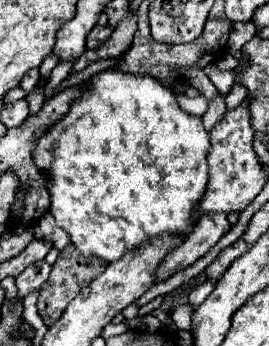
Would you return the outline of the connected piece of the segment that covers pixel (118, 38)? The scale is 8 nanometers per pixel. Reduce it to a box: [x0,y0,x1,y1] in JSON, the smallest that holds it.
[72,16,138,72]

